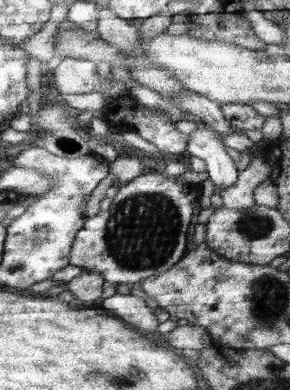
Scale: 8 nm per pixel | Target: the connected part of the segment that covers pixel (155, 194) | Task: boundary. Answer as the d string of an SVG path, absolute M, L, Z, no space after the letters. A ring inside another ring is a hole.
M149 172L120 185L107 210L87 217L75 239L70 264L100 273L107 284L141 284L151 276L169 271L188 252L187 234L195 223L200 196L201 183L181 182L159 172Z

